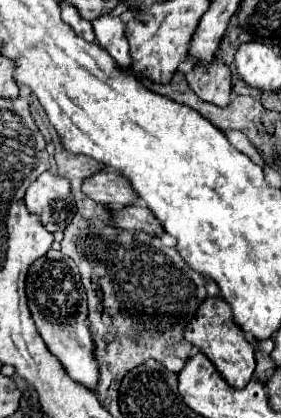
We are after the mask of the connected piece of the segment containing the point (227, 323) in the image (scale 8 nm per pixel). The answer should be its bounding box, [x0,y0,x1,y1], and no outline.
[186,297,256,389]

